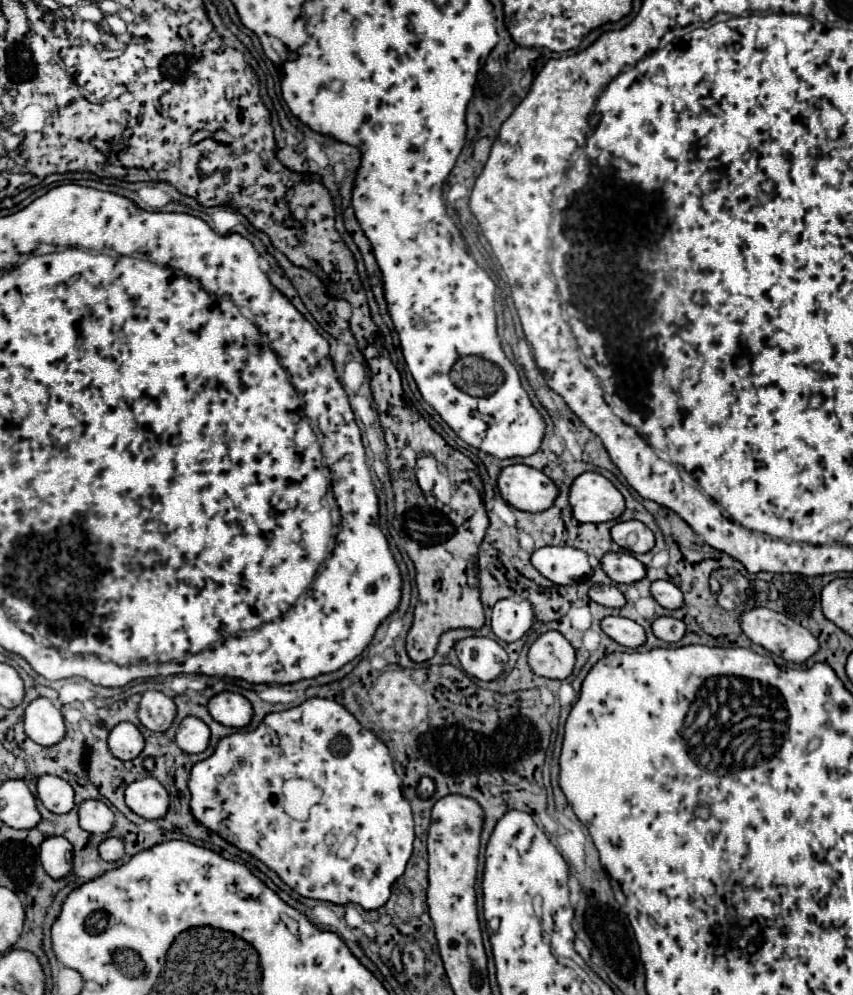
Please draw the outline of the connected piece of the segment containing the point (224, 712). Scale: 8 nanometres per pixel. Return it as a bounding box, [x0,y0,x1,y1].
[209,692,251,728]

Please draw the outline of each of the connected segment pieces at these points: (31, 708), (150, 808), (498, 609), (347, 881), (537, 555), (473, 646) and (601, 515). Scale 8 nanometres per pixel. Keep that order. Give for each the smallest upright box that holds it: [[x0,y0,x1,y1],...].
[[23,698,65,746],[125,778,169,820],[491,600,535,644],[189,698,413,910],[531,546,591,584],[455,636,507,680],[569,472,625,524]]

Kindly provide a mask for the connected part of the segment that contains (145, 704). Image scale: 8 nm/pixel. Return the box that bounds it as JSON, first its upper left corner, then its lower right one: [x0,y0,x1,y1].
[139,690,175,732]

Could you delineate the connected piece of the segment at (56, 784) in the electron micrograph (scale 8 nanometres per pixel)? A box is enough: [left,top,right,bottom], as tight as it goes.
[37,774,75,814]

